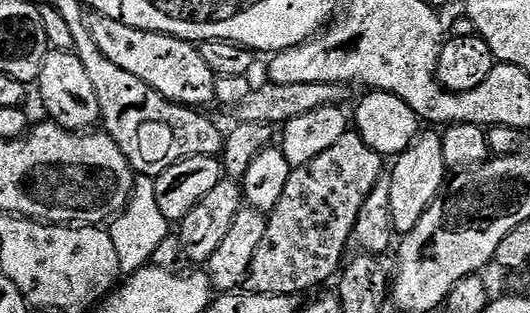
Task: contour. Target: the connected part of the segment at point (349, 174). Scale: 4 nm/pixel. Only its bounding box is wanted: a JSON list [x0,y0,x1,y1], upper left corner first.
[243,132,385,296]

